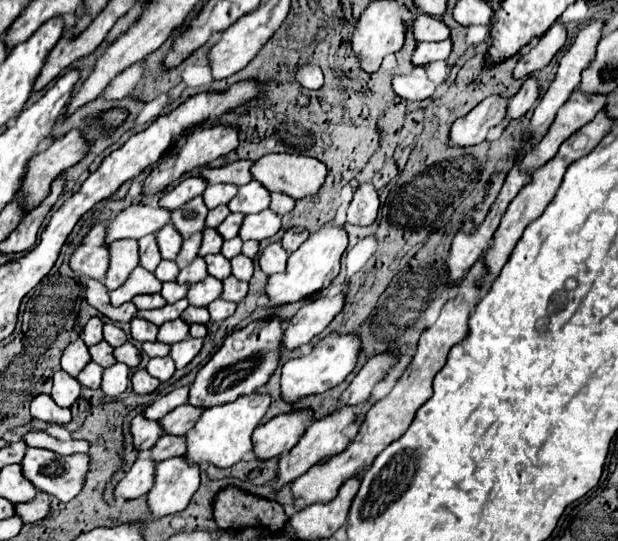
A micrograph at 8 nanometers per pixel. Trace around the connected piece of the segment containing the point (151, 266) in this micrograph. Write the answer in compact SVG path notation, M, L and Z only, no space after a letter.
M149 234L149 236L139 238L139 264L147 268L149 272L153 272L159 262L161 262L161 254L155 244L155 236Z

